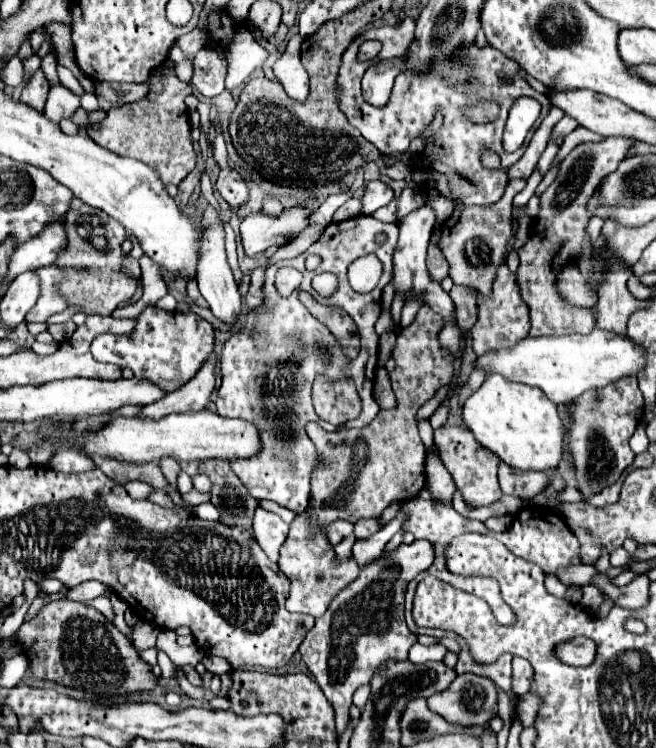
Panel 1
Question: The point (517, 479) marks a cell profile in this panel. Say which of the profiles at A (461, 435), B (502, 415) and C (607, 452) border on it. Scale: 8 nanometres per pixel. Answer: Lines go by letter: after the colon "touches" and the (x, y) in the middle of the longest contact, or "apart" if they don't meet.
A: touches (498, 479)
B: touches (519, 468)
C: apart

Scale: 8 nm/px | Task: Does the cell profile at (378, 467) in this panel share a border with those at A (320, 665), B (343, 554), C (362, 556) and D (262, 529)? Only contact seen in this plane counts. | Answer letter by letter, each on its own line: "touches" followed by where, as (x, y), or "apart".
A: touches (337, 593)
B: touches (334, 555)
C: touches (356, 561)
D: touches (282, 543)

